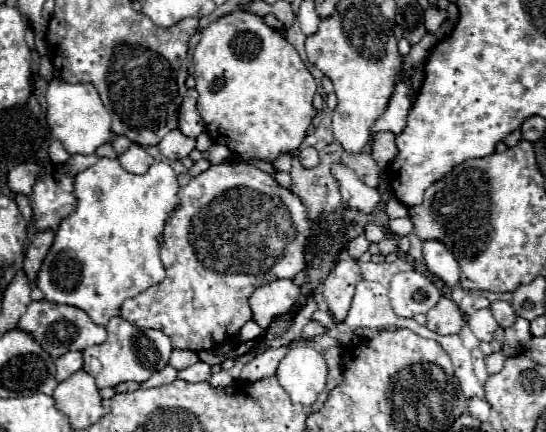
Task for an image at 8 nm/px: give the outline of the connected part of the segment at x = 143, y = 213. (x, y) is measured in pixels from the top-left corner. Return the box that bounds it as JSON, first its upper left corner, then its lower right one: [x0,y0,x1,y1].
[36,158,178,326]

